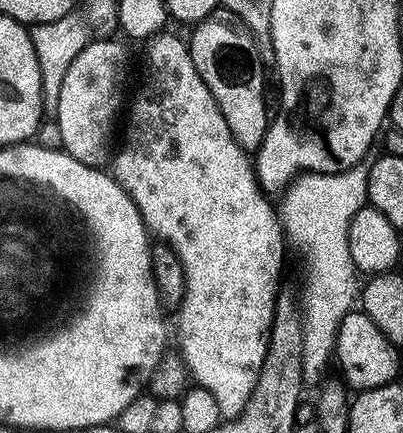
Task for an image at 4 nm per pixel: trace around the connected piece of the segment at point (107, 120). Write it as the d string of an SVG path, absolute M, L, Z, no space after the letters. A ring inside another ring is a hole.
M112 39L89 41L70 64L58 96L56 123L62 131L62 148L82 165L103 168L109 162L108 138L120 107L120 82L124 79L124 47Z

